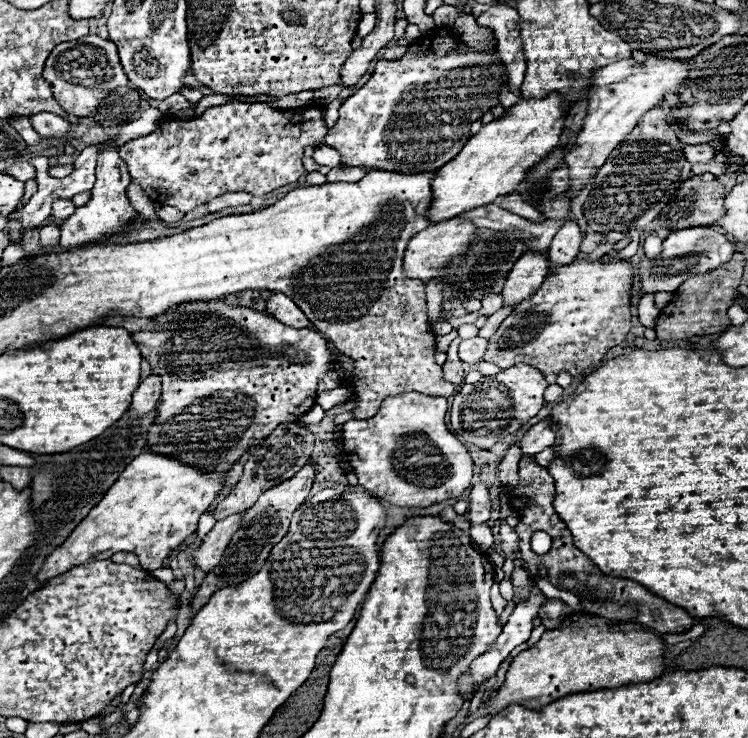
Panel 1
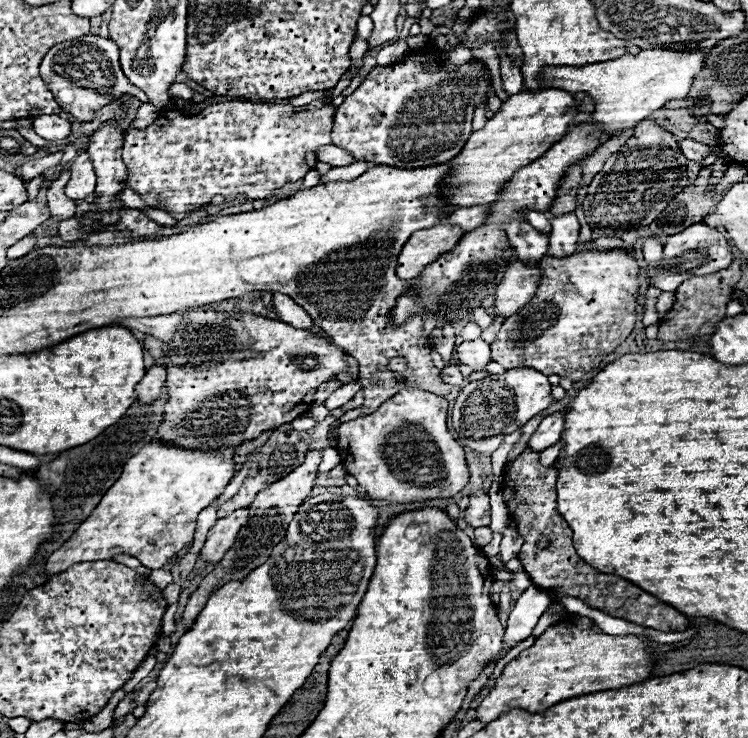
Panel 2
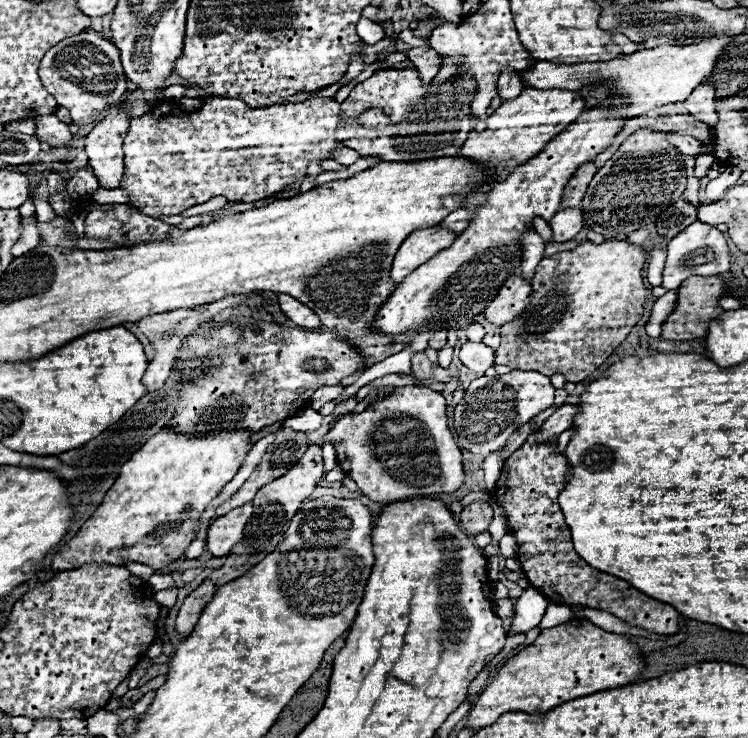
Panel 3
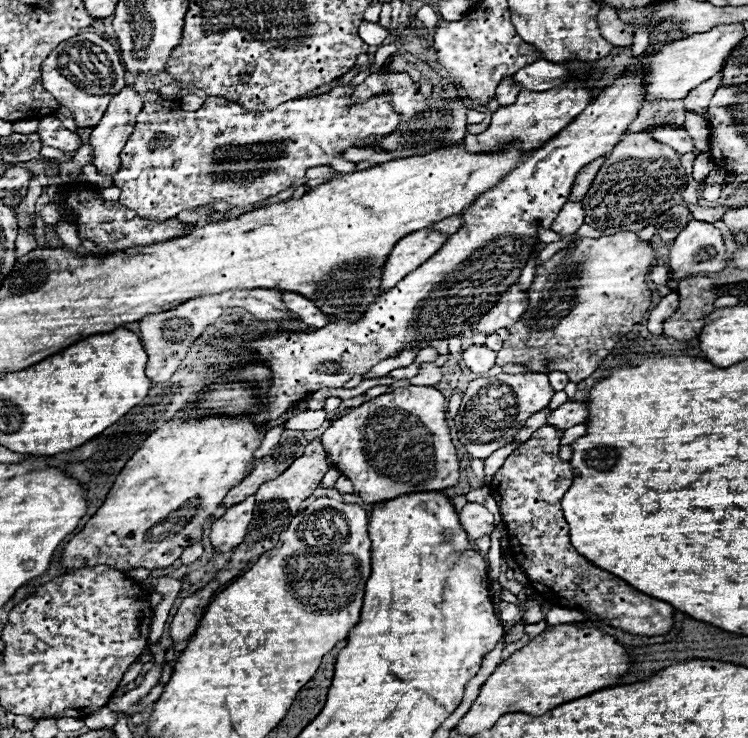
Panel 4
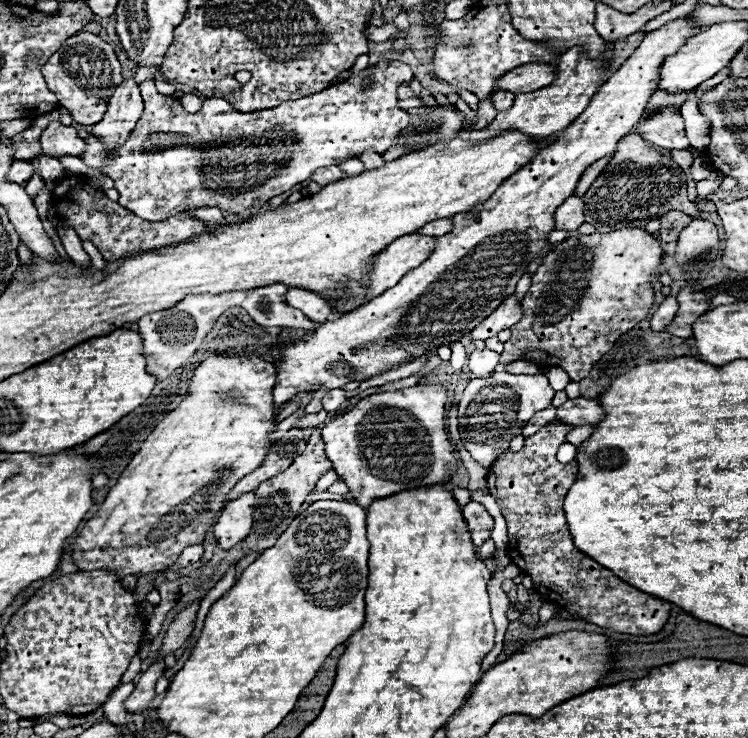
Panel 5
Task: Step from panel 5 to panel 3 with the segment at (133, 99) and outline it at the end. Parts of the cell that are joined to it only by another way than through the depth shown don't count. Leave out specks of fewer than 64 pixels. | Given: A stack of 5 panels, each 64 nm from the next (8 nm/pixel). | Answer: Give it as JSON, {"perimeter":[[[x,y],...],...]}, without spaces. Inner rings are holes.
{"perimeter":[[[126,108],[110,110],[110,114],[94,126],[94,130],[86,136],[86,154],[90,158],[90,166],[102,188],[114,190],[120,188],[124,176],[122,162],[122,144],[124,134],[128,132],[130,120],[126,118]]]}

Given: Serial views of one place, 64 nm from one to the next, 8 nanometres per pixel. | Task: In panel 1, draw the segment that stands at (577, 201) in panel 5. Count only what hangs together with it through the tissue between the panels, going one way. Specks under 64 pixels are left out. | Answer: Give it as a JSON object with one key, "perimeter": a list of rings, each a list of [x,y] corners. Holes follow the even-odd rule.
{"perimeter":[[[566,222],[550,244],[550,262],[552,264],[570,264],[580,252],[582,232],[576,222]]]}

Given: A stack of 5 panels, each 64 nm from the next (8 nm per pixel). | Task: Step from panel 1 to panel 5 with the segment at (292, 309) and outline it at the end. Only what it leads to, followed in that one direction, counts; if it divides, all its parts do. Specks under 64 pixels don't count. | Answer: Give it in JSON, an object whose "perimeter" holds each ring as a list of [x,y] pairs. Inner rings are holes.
{"perimeter":[[[290,288],[286,294],[286,302],[300,310],[304,316],[308,316],[312,322],[316,324],[324,324],[328,320],[328,316],[332,314],[330,304],[320,298],[318,294],[312,294],[308,290],[300,290],[300,288]]]}

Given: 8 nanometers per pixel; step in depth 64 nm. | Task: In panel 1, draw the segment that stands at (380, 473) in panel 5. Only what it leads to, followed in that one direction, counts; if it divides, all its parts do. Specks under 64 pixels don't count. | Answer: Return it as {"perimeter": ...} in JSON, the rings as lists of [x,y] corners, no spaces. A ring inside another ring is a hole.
{"perimeter":[[[402,392],[398,396],[388,396],[374,418],[348,420],[342,426],[344,456],[356,472],[360,486],[402,508],[428,508],[448,498],[466,494],[472,484],[474,462],[468,448],[446,428],[446,408],[446,398],[432,398],[420,392]]]}

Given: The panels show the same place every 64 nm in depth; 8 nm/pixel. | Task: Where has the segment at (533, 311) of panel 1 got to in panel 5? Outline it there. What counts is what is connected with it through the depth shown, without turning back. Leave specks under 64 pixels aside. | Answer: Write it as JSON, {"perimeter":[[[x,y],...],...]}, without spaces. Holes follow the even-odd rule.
{"perimeter":[[[624,228],[608,234],[578,234],[556,244],[554,252],[550,252],[536,274],[532,276],[532,286],[522,300],[524,316],[512,326],[512,338],[504,344],[504,352],[500,354],[500,362],[516,362],[526,360],[540,368],[558,366],[568,372],[572,382],[580,382],[590,374],[594,364],[614,346],[614,342],[632,330],[638,322],[642,322],[652,304],[654,290],[650,286],[650,278],[660,272],[662,248],[656,236],[646,234],[642,228]]]}

